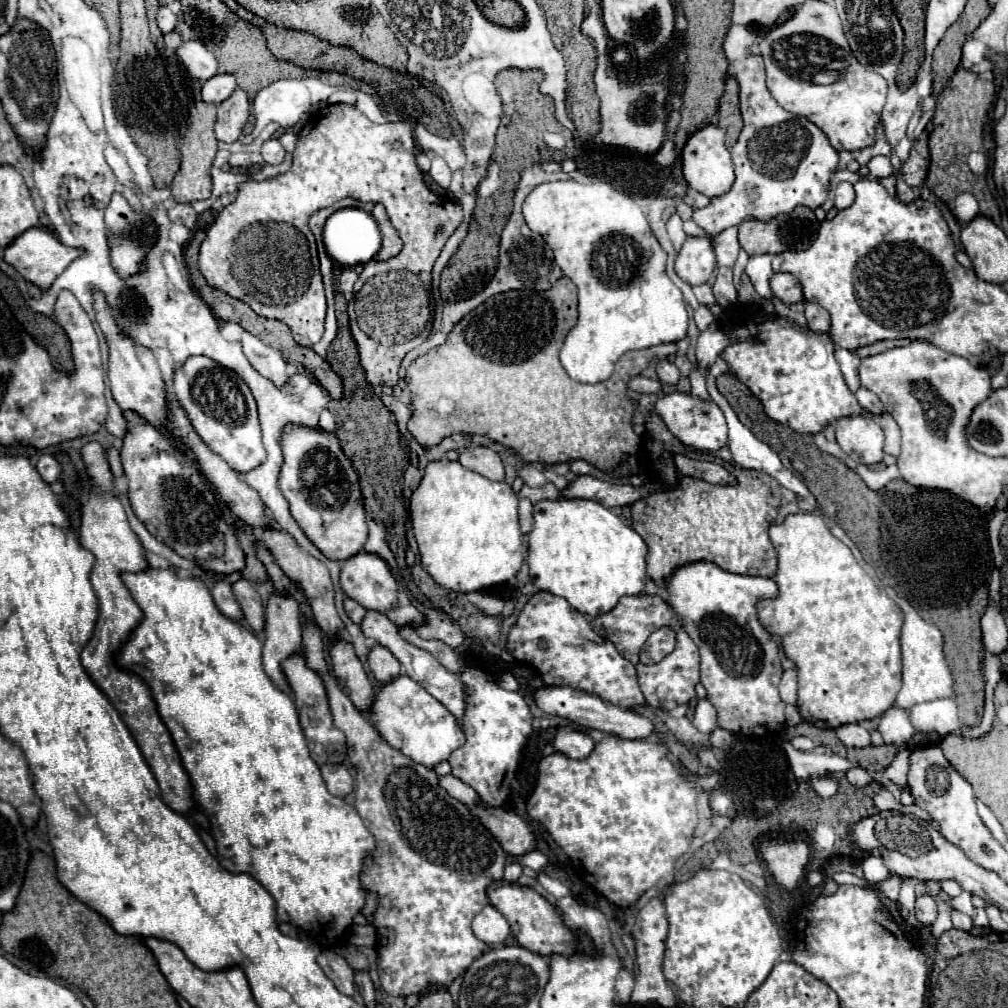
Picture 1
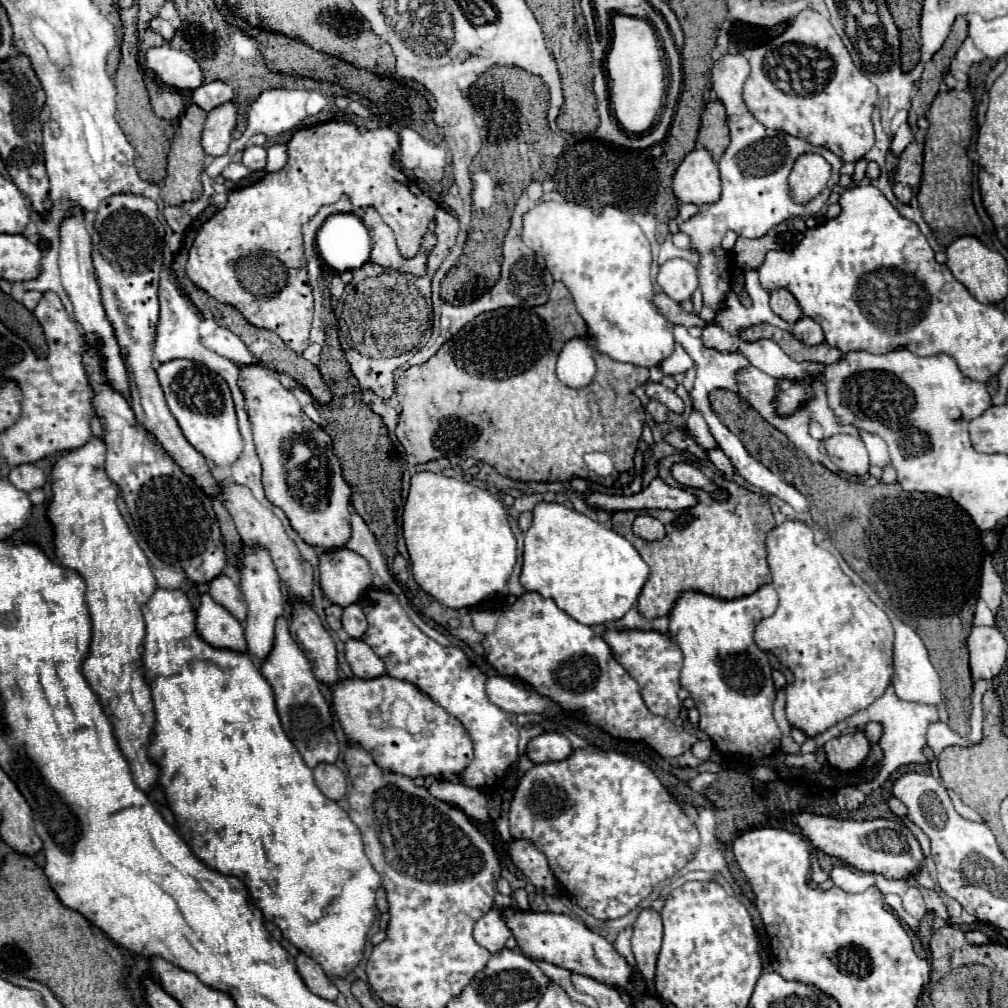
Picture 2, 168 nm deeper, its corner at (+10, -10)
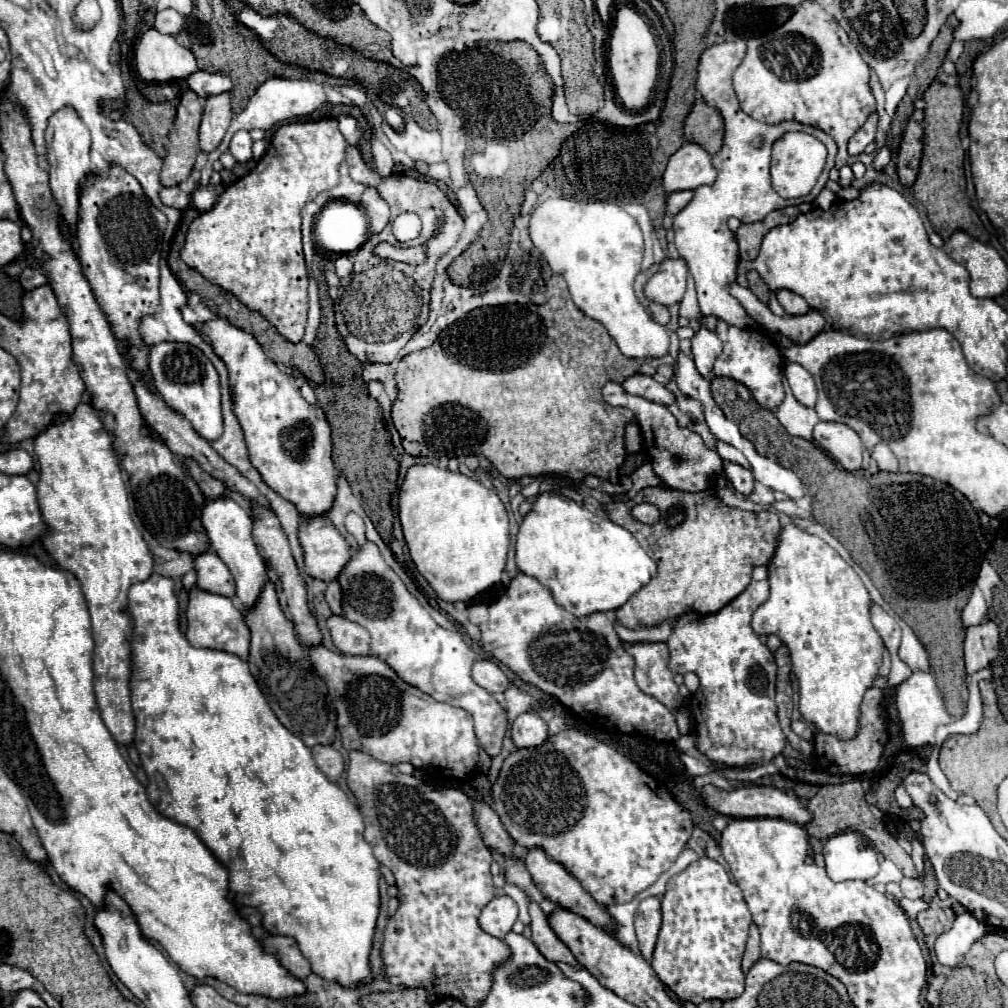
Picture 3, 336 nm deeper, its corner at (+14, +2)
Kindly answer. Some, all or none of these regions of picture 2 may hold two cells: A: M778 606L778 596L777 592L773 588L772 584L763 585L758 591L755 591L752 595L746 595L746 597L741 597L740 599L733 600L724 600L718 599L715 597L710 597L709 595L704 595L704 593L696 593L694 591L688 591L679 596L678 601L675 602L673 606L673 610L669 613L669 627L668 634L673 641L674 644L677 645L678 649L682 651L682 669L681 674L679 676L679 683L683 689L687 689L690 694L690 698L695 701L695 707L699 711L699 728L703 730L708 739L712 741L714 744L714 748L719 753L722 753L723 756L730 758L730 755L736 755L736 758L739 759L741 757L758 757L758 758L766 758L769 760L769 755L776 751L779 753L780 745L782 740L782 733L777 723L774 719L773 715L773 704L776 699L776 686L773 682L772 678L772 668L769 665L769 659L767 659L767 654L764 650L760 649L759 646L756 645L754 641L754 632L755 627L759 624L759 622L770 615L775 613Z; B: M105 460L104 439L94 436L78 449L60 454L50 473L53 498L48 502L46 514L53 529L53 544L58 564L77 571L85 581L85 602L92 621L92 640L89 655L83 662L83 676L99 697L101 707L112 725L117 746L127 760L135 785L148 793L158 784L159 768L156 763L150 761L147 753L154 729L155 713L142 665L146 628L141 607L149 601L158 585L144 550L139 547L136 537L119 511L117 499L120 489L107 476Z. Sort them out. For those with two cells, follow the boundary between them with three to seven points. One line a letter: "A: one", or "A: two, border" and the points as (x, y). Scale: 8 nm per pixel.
A: one
B: one

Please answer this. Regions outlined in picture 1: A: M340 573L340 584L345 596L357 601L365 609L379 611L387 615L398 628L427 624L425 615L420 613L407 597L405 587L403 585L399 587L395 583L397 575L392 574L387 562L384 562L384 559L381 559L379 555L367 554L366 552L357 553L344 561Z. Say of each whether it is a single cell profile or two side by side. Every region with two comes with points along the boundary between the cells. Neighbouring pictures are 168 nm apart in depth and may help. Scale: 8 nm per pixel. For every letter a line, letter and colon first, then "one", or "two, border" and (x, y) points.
A: one

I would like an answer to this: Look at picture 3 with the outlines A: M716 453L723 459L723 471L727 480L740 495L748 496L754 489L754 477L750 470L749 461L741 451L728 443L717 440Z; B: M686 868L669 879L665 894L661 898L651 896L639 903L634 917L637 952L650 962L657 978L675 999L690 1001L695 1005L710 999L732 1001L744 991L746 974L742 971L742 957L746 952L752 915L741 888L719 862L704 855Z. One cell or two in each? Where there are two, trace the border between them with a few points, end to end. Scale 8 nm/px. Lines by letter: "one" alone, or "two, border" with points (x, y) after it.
A: two, border (724, 462), (730, 460), (749, 468)
B: two, border (660, 898), (661, 921), (650, 961)

